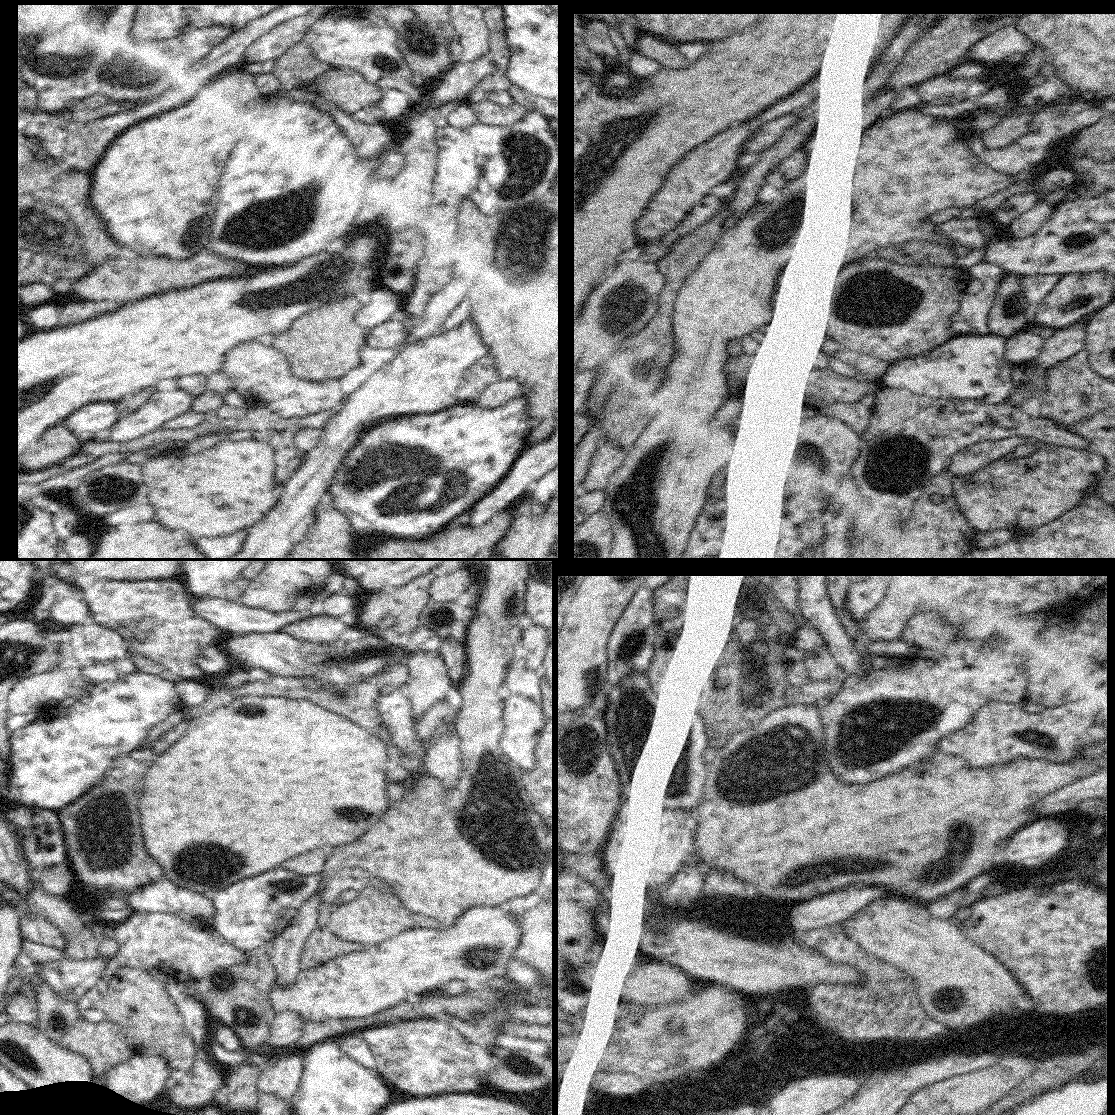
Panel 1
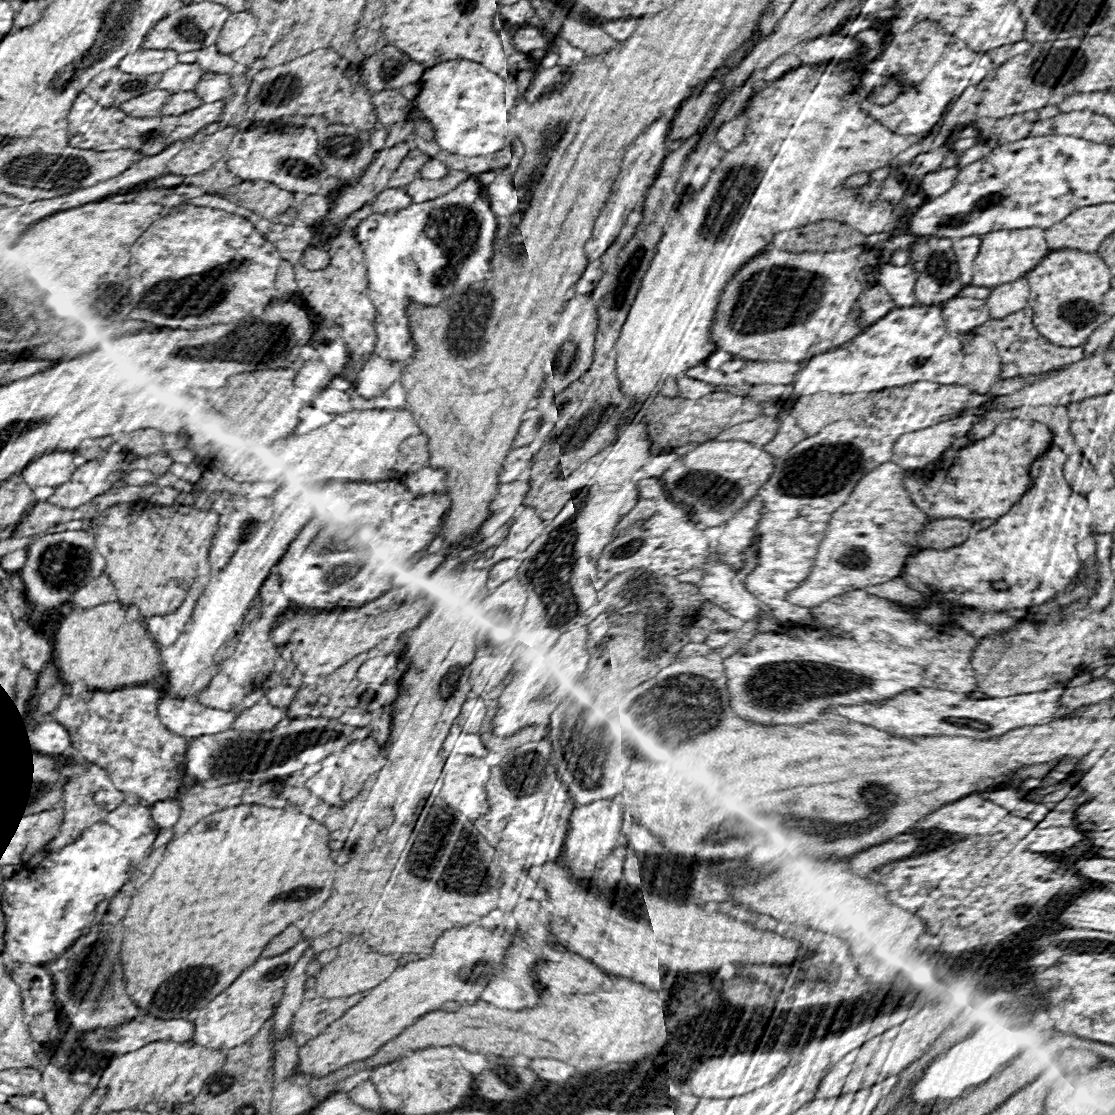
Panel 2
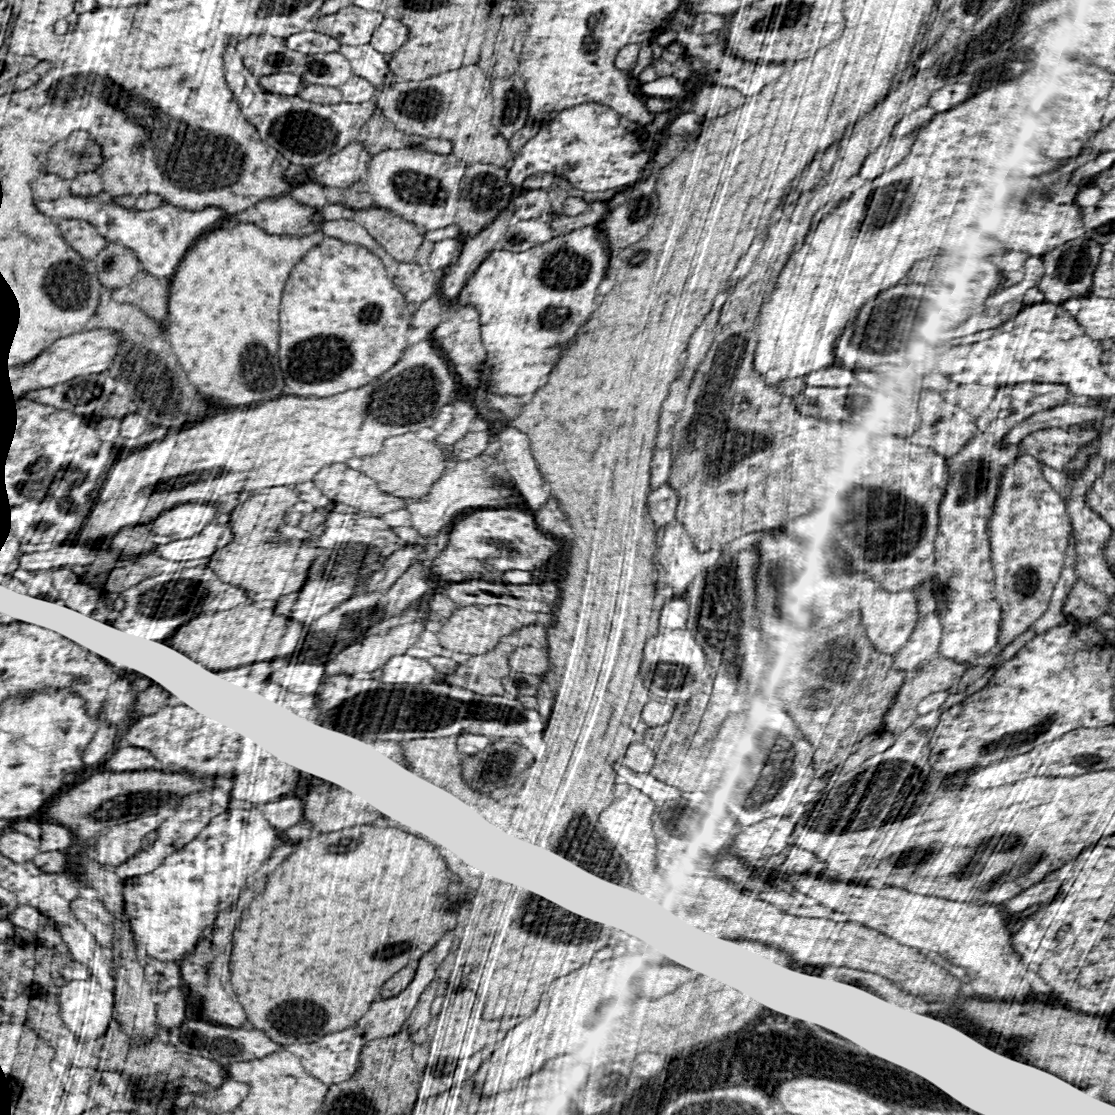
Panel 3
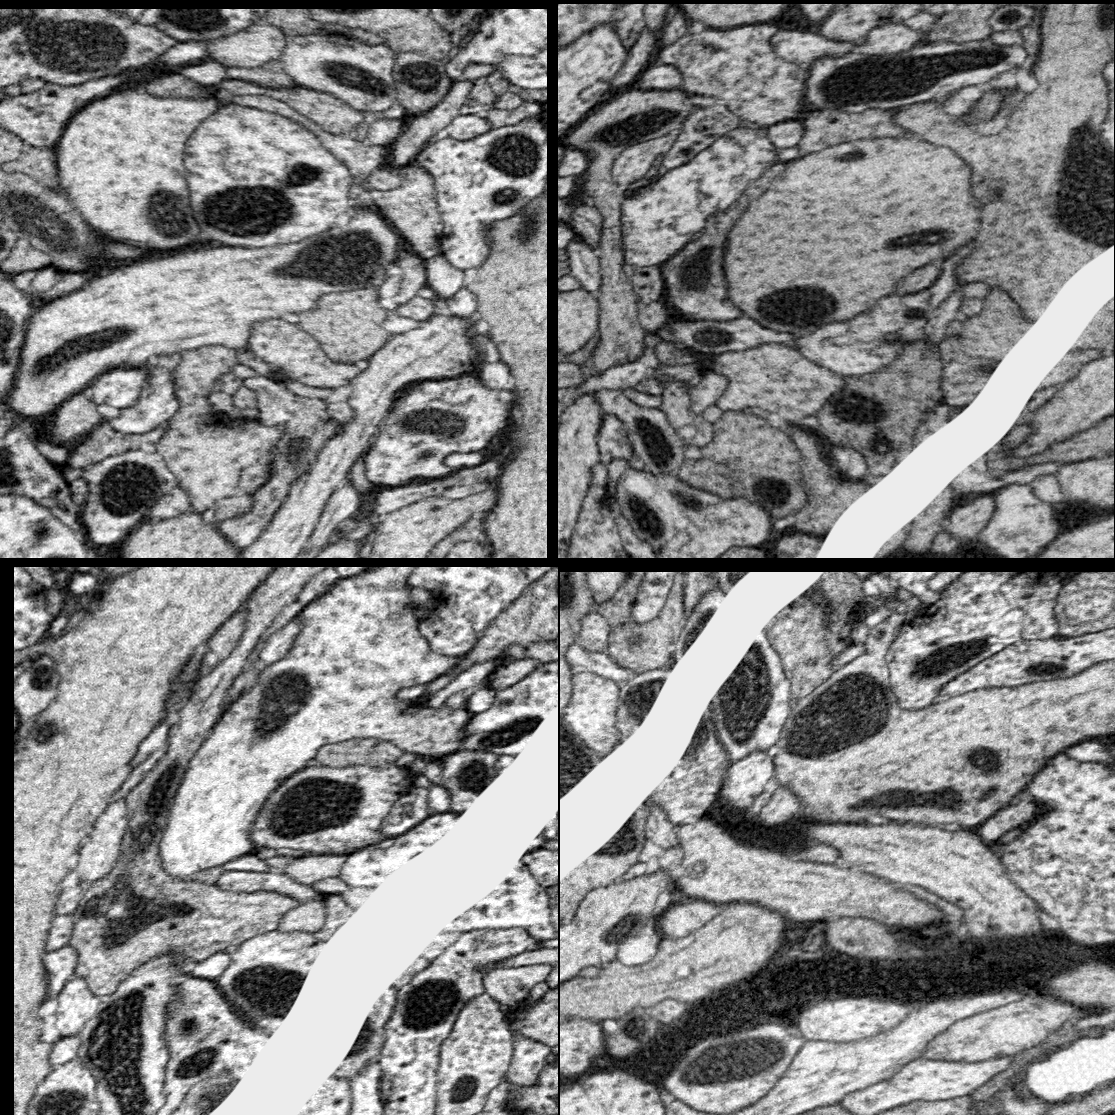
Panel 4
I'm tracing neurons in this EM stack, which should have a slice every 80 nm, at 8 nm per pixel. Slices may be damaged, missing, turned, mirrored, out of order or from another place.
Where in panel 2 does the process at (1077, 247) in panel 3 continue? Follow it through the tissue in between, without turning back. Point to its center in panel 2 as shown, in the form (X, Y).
(938, 280)

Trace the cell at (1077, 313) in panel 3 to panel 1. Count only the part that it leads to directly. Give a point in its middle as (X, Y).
(1022, 348)

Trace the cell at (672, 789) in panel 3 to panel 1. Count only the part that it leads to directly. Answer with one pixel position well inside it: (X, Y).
(518, 678)

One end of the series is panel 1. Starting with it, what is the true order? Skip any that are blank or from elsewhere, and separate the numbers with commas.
1, 2, 4, 3

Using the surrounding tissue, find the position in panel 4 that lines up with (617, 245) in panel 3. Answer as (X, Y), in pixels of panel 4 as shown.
(19, 714)

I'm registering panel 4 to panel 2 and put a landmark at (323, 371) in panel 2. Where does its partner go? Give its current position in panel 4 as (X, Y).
(401, 284)

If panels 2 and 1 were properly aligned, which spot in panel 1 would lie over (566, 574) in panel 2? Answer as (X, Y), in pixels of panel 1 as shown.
(651, 511)

